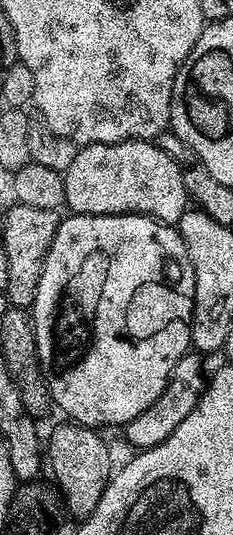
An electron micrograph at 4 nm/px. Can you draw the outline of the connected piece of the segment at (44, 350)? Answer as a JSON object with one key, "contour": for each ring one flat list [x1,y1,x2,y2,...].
{"contour":[[68,214,63,217,54,234,54,242,44,259,42,278,38,278,38,286,34,294,34,302,30,309,32,328,36,332,38,358,44,371,44,380,52,395,52,403,57,409,65,412,69,421,86,424,90,428,104,430,107,424,123,426,129,424,166,386,174,366,190,350,192,342,192,307,194,306,194,266,188,257,186,246,182,242,179,231,175,227,161,224,151,216,125,214,123,216,82,216]]}

